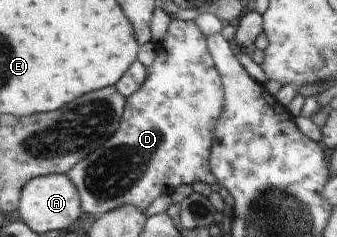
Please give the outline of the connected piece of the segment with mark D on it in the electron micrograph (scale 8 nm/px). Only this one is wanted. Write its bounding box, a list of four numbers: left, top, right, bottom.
[65,19,224,217]

